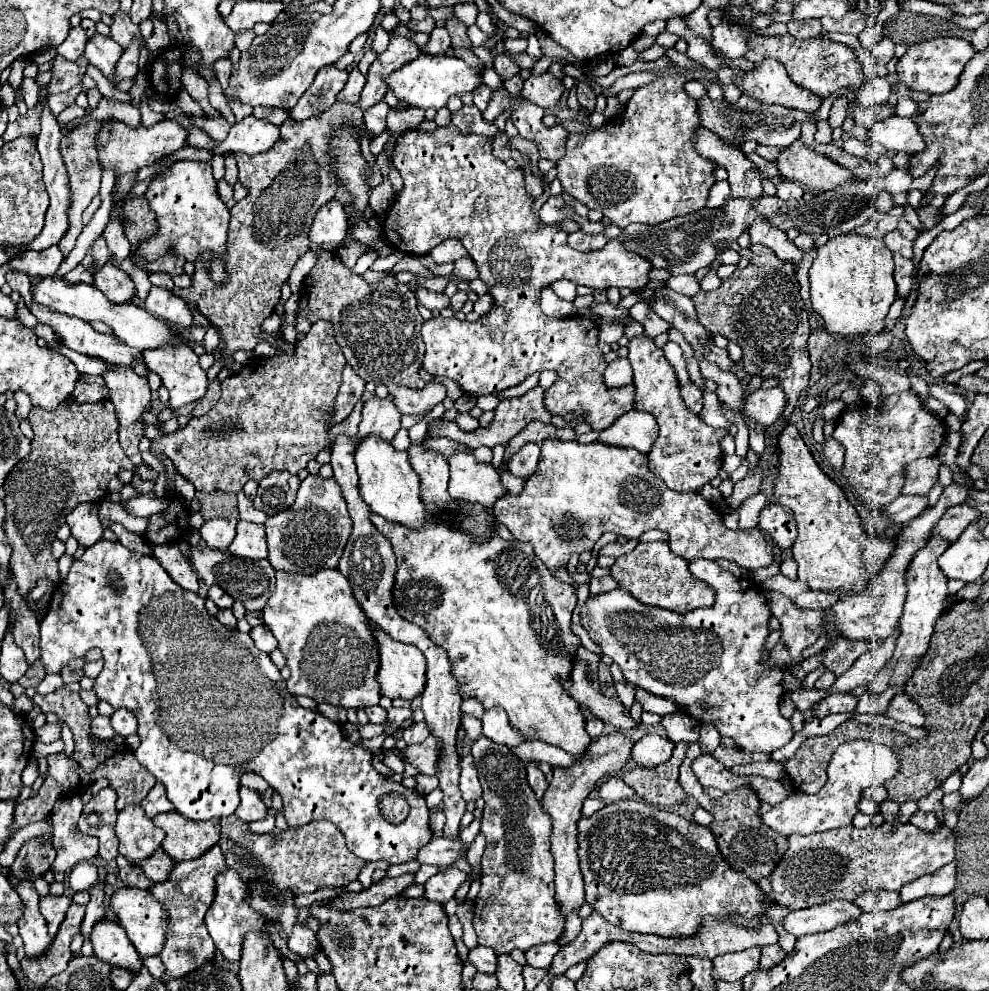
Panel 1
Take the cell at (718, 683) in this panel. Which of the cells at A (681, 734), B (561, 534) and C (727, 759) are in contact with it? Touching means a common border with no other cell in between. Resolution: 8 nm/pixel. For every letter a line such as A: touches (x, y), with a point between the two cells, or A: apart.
A: touches (690, 716)
B: touches (703, 558)
C: touches (743, 749)

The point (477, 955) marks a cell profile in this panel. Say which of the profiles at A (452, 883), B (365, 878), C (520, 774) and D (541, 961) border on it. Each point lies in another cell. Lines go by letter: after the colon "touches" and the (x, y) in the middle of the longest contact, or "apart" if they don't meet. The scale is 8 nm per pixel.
A: apart
B: apart
C: touches (489, 947)
D: apart

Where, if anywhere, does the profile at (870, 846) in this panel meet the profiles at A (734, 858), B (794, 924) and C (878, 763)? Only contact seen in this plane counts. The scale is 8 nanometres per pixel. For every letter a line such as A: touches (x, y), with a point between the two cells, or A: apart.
A: touches (781, 857)
B: touches (823, 903)
C: touches (818, 832)

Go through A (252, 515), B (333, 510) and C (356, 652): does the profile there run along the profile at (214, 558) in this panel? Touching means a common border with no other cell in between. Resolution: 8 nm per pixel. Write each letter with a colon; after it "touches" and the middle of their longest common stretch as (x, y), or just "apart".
A: apart
B: touches (271, 565)
C: touches (273, 591)

